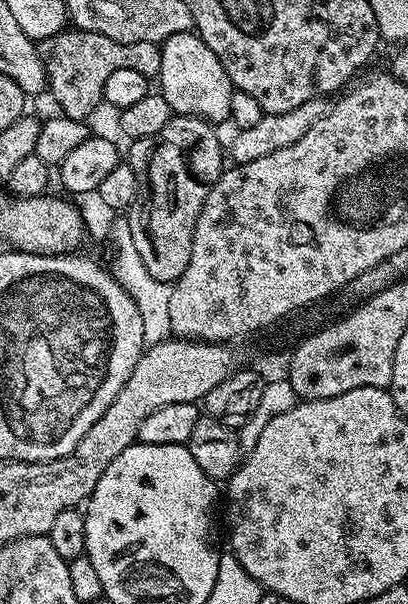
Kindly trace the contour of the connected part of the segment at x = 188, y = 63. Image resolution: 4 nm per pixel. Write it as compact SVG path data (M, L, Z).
M190 31L171 35L161 46L161 72L159 74L159 92L163 99L173 108L174 114L183 117L201 117L210 123L229 121L231 111L231 95L234 93L233 84L219 63L219 55L203 43L196 32Z

